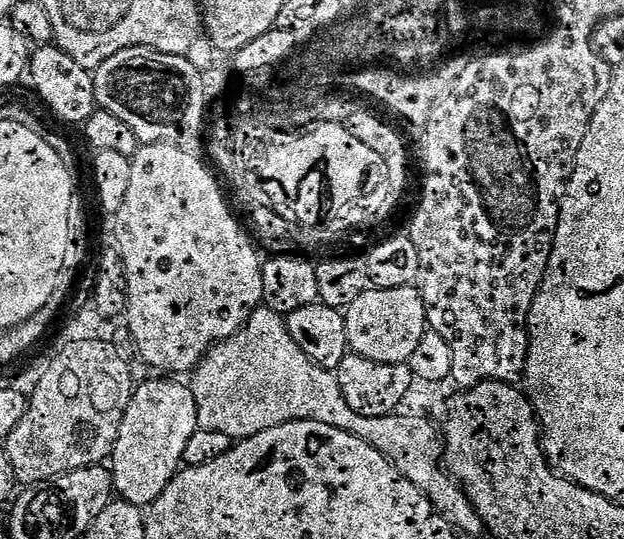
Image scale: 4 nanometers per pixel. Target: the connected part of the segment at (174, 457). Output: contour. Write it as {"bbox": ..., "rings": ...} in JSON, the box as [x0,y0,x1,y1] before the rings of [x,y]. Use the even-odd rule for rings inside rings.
{"bbox":[111,376,199,508],"rings":[[[157,376],[154,382],[140,383],[134,389],[111,455],[113,486],[120,501],[142,508],[152,506],[182,469],[181,457],[199,427],[197,401],[192,389],[181,382]]]}

